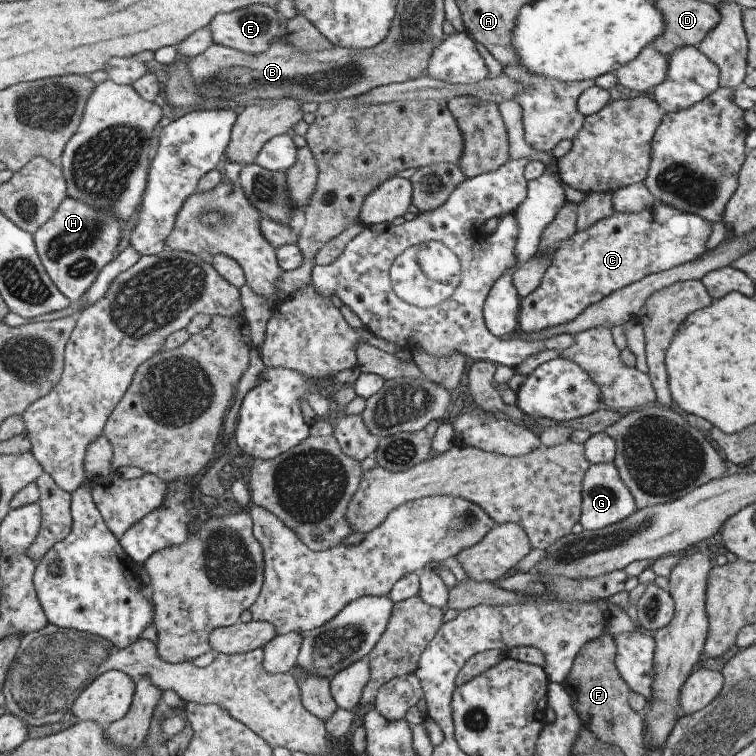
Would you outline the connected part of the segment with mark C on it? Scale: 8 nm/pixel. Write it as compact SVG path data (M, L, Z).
M659 200L652 201L652 205L636 213L612 211L608 217L594 222L586 229L575 230L566 238L556 248L537 288L518 302L517 329L526 333L540 333L540 330L572 321L586 306L600 301L605 295L615 293L648 274L658 273L700 257L706 250L706 242L712 231L711 223Z

